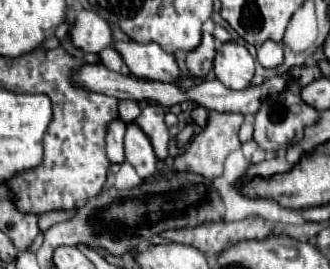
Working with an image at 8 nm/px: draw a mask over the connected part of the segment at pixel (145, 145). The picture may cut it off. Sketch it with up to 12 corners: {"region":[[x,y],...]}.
{"region":[[134,122],[126,128],[126,160],[140,178],[156,172],[154,148]]}

